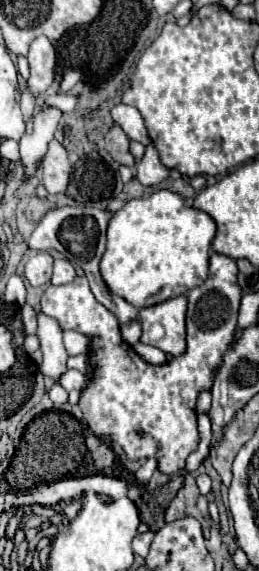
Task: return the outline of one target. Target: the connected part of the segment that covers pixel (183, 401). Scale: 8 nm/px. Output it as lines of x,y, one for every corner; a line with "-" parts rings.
210,251
210,275
200,285
188,291
188,311
186,311
186,351
178,357
170,357
164,365
146,363
120,335
116,315
108,311
102,303
98,303
90,291
86,277
76,277
66,285
48,285
40,297
40,309
50,317
56,317
64,331
72,329
86,337
90,337
90,353
88,363
92,369
92,377
88,385
82,389
78,407
82,409
88,427
100,439
108,439
118,443
128,461
140,461
154,457
158,461
158,471
164,475
172,475
184,471
186,457
198,449
198,427
196,427
196,401
198,395
212,387
214,373
222,365
222,355
236,345
236,319
240,307
242,291
238,285
238,265
232,257

